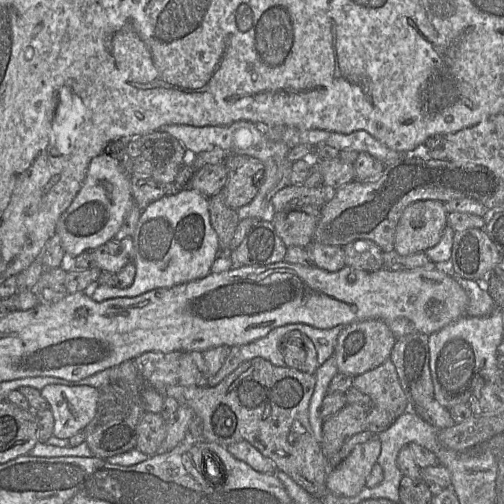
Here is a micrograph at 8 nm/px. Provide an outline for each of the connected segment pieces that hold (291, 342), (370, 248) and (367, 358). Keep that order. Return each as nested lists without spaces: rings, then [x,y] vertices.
[[[291,331],[282,338],[280,352],[287,367],[315,374],[320,366],[313,342],[300,331]]]
[[[355,240],[342,247],[345,265],[365,271],[384,268],[383,252],[372,241]]]
[[[381,320],[351,323],[340,332],[334,356],[338,372],[356,377],[390,357],[396,338]]]

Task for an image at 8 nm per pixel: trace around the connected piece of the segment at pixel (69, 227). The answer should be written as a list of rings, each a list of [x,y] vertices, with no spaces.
[[[107,154],[92,158],[85,180],[69,207],[61,214],[56,233],[68,256],[76,257],[112,240],[135,204],[130,175],[122,165]]]

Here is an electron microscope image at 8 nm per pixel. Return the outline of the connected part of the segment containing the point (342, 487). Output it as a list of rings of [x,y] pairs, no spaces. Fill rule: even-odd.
[[[377,436],[357,444],[339,466],[330,469],[326,477],[328,491],[346,497],[357,495],[364,488],[380,452]]]

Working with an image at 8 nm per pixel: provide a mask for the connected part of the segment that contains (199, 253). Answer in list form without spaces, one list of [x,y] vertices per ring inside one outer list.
[[[194,189],[180,190],[174,195],[164,196],[142,210],[135,231],[131,236],[134,244],[136,274],[132,285],[125,289],[115,286],[95,285],[86,294],[96,302],[111,298],[136,297],[157,288],[169,288],[186,282],[202,279],[210,274],[210,268],[220,248],[218,236],[210,222],[209,199]]]

